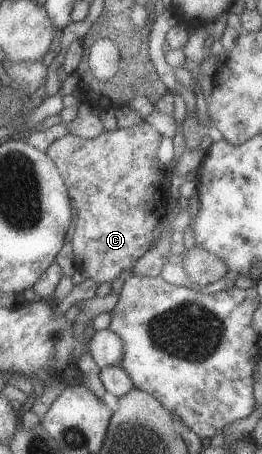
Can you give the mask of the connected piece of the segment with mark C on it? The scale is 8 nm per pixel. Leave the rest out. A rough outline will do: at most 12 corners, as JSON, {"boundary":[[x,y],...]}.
{"boundary":[[142,122],[47,150],[78,275],[133,276],[167,211]]}

